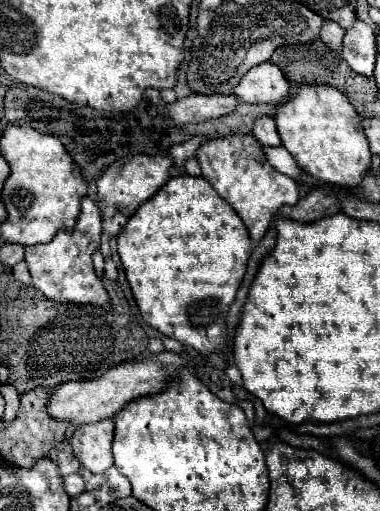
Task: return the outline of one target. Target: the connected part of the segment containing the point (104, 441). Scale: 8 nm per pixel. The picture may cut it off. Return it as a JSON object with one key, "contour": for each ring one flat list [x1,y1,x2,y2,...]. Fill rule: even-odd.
{"contour":[[108,418,96,424,76,428,70,438,70,446,80,464,90,472,98,474,114,464,112,438,114,438,114,420]]}

